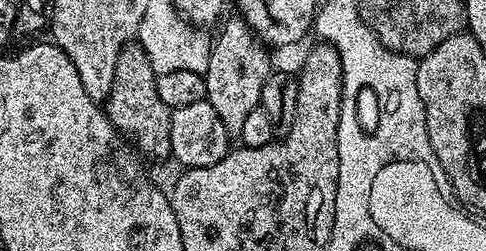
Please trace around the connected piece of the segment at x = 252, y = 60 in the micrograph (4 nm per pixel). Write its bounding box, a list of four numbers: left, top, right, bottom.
[205,18,272,137]

